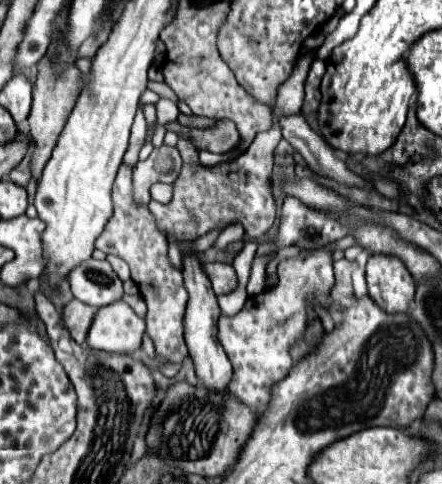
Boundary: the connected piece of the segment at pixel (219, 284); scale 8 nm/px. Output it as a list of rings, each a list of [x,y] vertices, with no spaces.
[[[213,262],[213,264],[205,264],[203,270],[205,270],[207,278],[211,280],[215,294],[227,294],[237,286],[237,276],[235,276],[231,264]]]

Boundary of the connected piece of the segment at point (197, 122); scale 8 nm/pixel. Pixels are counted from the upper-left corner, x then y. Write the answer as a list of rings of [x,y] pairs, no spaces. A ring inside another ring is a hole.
[[[179,114],[177,118],[183,126],[191,126],[191,128],[207,128],[207,126],[213,126],[215,120],[211,118],[199,118],[199,116],[185,116],[185,114]]]

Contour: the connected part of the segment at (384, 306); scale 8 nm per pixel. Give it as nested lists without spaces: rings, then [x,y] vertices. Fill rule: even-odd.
[[[369,256],[365,266],[367,288],[373,302],[387,314],[407,314],[415,298],[415,280],[399,260]]]

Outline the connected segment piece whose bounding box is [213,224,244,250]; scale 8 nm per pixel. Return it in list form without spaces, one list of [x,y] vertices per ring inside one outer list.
[[[241,224],[230,225],[220,233],[213,247],[219,250],[225,249],[231,242],[243,238],[243,235],[244,229]]]

